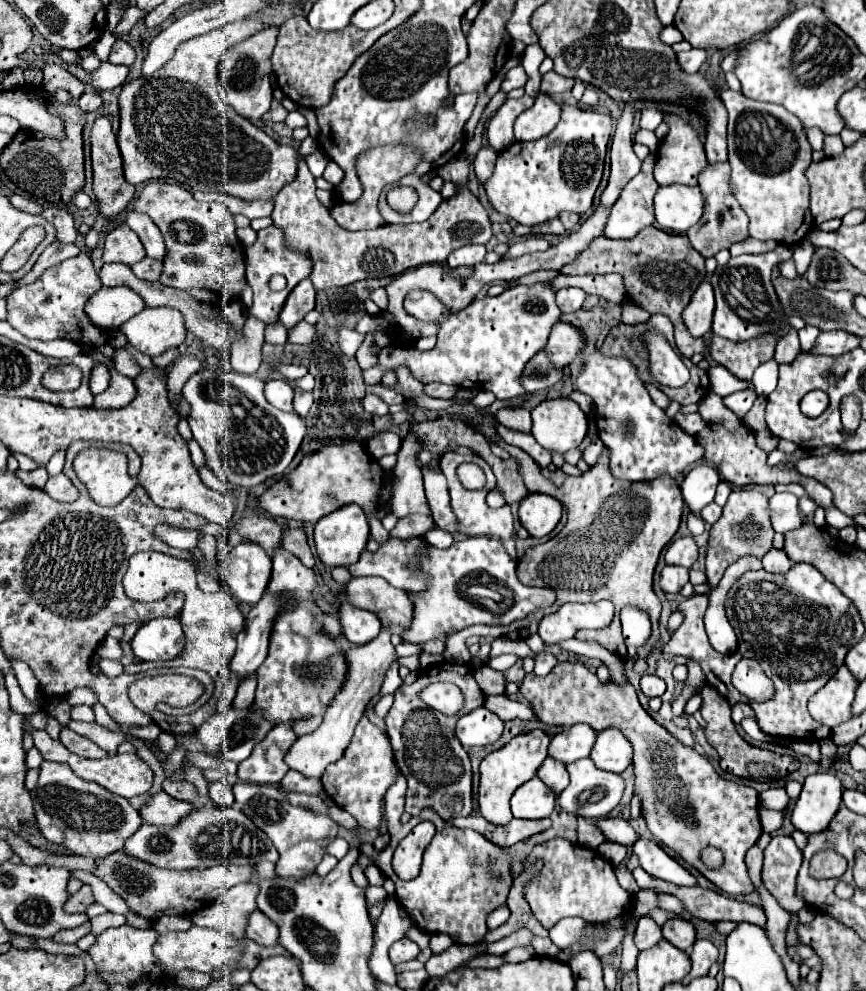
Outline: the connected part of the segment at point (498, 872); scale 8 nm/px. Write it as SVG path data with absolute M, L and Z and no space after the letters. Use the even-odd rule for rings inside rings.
M425 807L419 817L413 817L409 823L401 823L401 827L397 829L388 829L388 832L389 847L385 847L383 851L371 849L371 857L375 859L375 865L383 871L383 875L393 879L395 899L409 913L411 923L425 933L445 933L457 945L473 945L483 941L487 933L487 915L507 903L507 895L515 879L515 873L511 871L515 855L509 851L509 847L501 849L473 829L453 827L451 823L443 821L431 807ZM423 819L433 821L437 833L425 849L419 877L413 881L401 881L391 867L391 857L400 840Z

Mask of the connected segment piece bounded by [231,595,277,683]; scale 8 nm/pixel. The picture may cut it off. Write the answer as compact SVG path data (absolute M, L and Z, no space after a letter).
M263 595L261 601L249 611L243 631L237 635L237 651L231 659L231 673L237 675L239 683L251 677L267 657L269 629L273 627L273 613L277 601Z

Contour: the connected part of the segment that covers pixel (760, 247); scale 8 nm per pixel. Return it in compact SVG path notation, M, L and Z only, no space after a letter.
M747 239L747 241L733 245L729 251L731 251L731 255L762 254L774 250L777 244L773 240L755 241L755 239Z

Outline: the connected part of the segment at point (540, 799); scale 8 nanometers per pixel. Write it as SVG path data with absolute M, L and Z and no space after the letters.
M533 777L531 781L517 787L511 797L511 811L517 819L545 819L553 813L555 807L555 793L539 779Z

